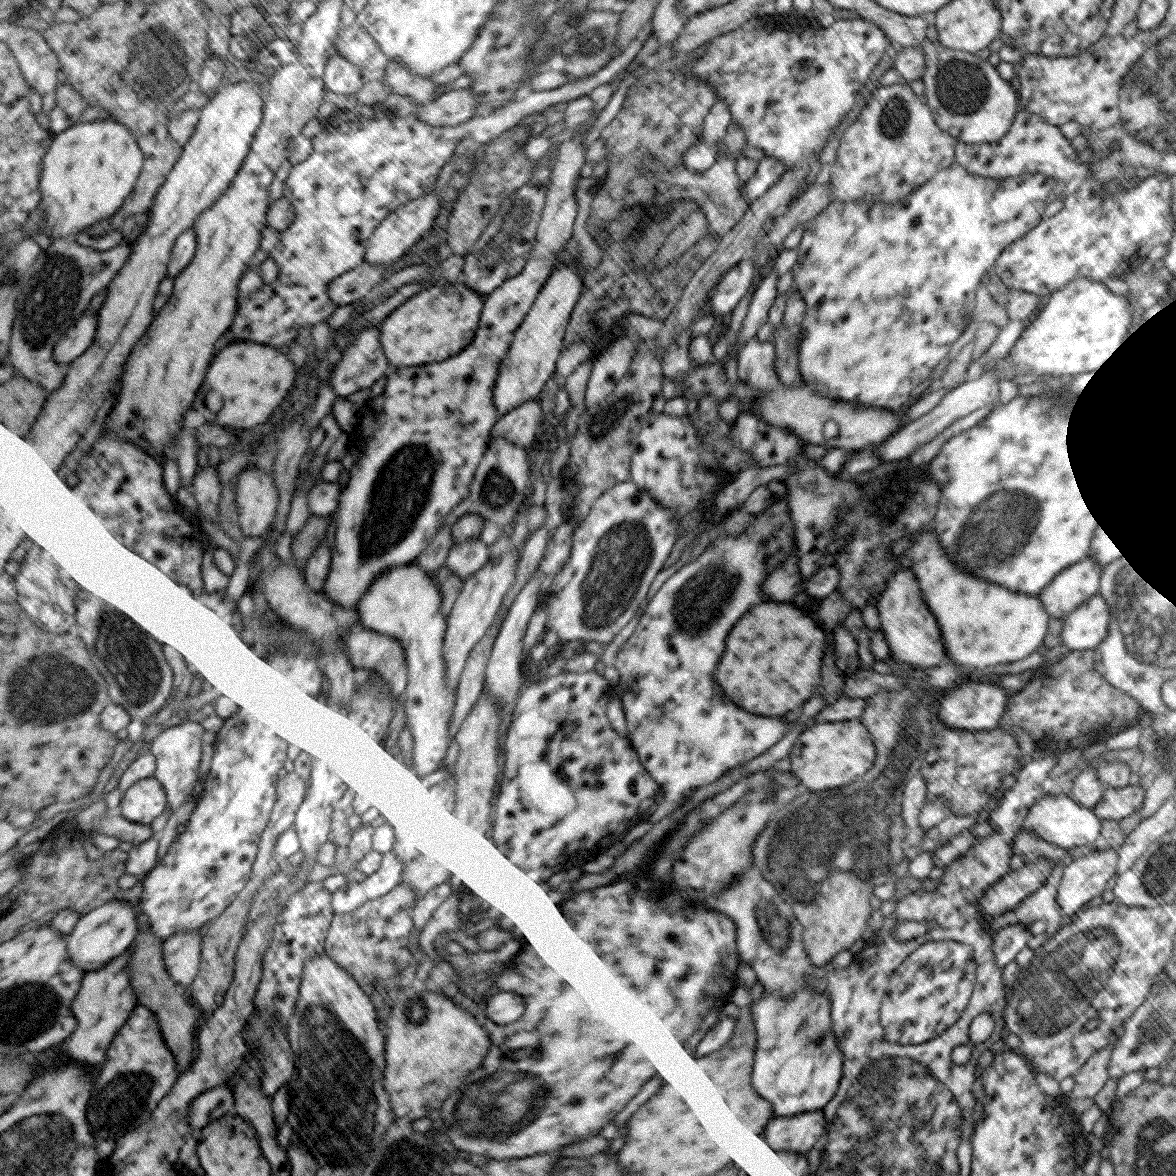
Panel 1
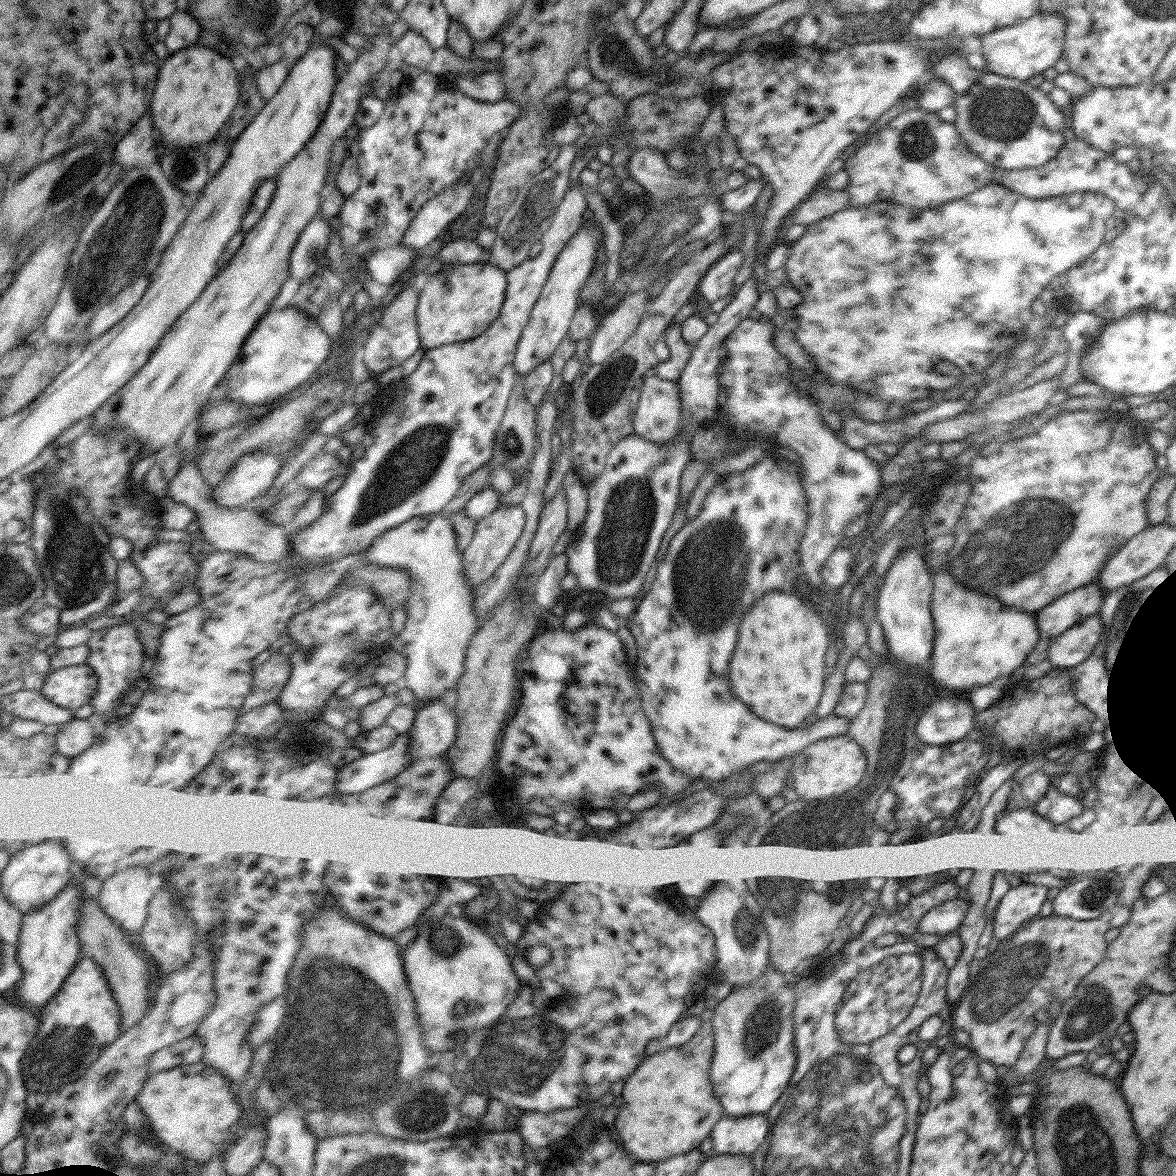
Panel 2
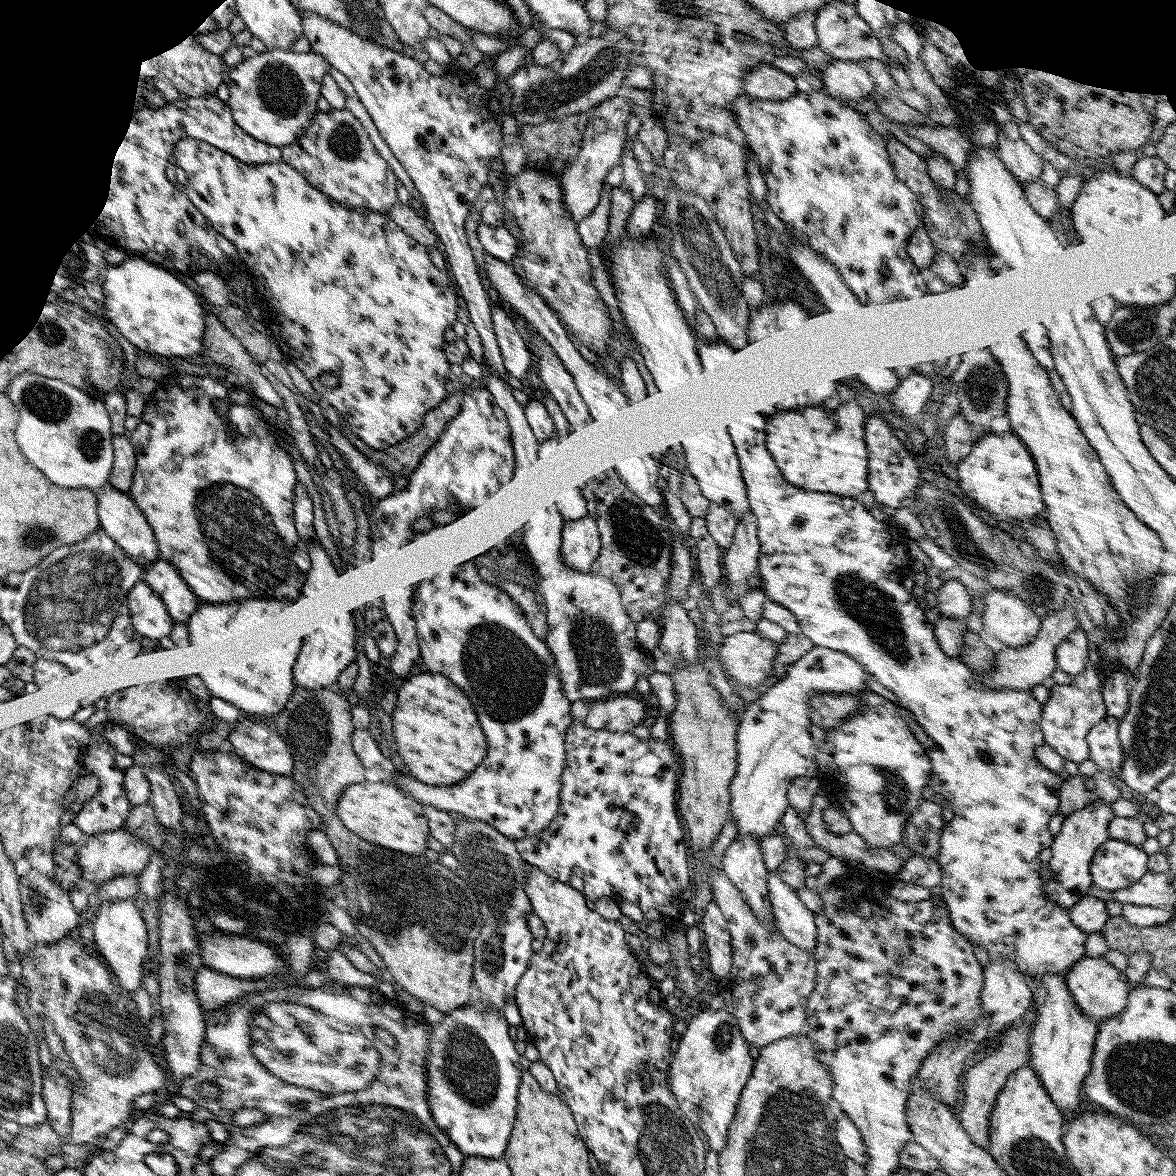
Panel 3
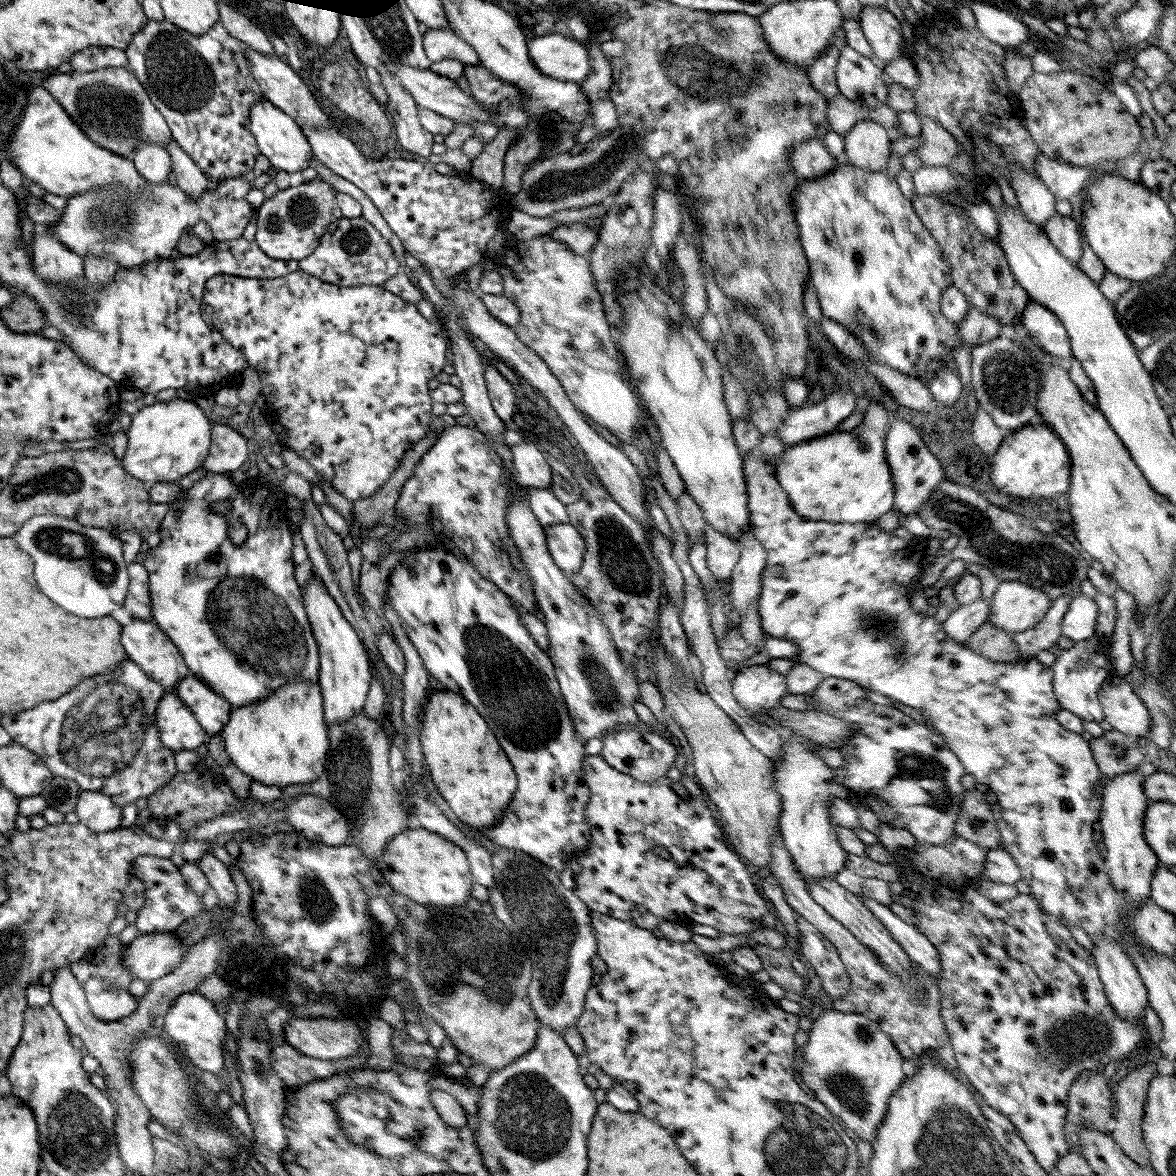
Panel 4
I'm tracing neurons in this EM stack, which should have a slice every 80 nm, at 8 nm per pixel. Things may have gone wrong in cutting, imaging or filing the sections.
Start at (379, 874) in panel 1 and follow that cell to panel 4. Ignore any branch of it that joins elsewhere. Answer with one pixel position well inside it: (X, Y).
(922, 952)

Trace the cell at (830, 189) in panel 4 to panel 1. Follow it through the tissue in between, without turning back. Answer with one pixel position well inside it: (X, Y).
(369, 162)

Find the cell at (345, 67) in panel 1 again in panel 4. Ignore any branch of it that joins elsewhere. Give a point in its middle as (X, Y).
(869, 145)

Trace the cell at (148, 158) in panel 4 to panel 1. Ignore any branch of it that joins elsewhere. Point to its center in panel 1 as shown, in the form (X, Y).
(1151, 11)

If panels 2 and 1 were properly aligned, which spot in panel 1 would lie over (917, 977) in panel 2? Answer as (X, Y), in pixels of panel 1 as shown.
(965, 971)

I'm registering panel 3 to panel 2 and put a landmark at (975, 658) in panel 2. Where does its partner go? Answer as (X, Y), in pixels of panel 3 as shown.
(244, 673)

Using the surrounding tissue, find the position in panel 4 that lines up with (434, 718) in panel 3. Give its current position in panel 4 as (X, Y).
(459, 742)

